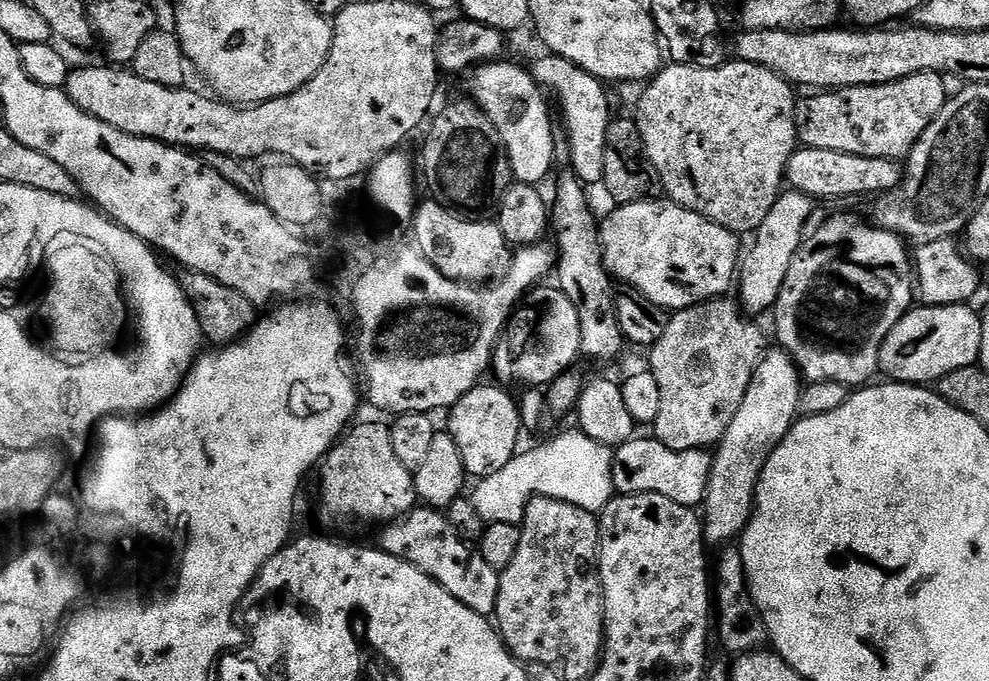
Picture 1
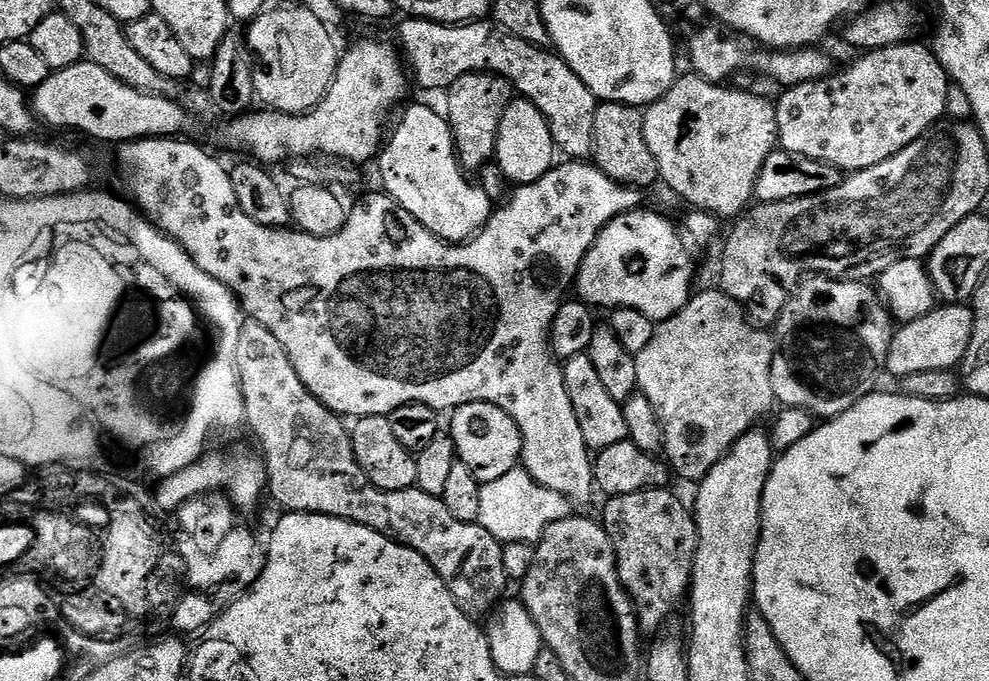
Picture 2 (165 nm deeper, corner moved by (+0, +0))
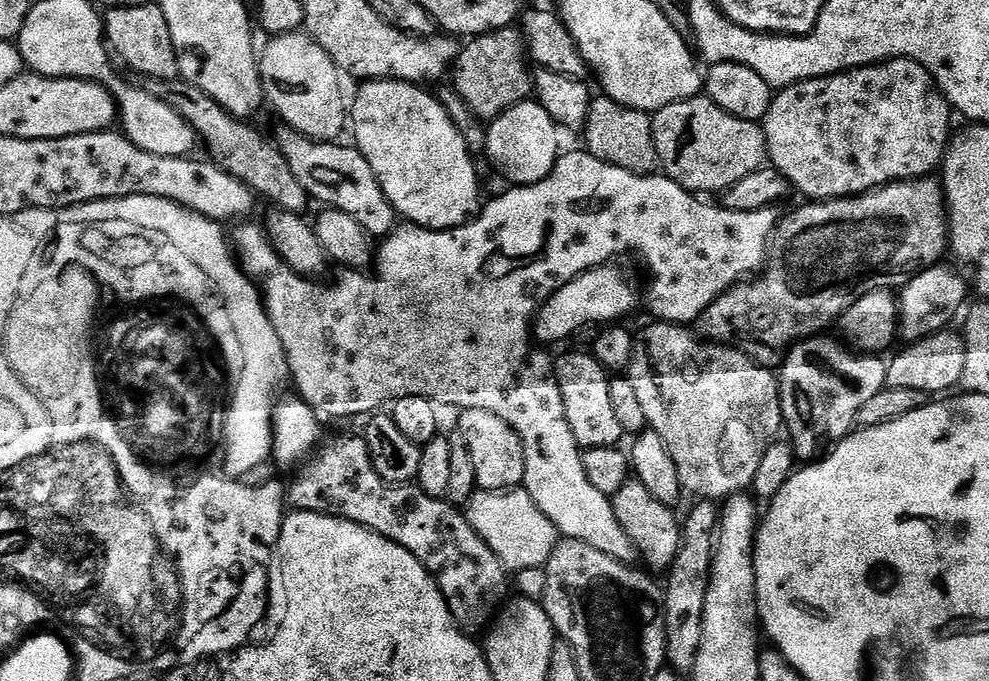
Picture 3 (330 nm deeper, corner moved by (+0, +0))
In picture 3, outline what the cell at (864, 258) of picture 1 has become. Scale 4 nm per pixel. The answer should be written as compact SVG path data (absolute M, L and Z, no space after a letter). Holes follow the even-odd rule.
M812 334L801 338L783 353L784 365L778 368L778 387L780 390L780 415L783 427L788 428L787 435L796 452L796 459L808 462L821 455L823 444L831 445L849 435L856 414L863 403L874 398L886 386L888 369L885 361L872 354L861 354L839 339L831 340L828 334Z

